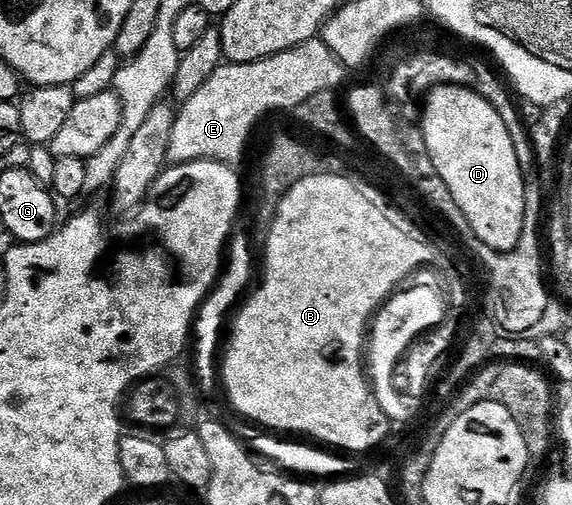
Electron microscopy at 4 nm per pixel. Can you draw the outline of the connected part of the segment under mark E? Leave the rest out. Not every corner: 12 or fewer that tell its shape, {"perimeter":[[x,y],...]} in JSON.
{"perimeter":[[323,41],[225,62],[170,129],[168,163],[236,165],[267,111],[344,79]]}

